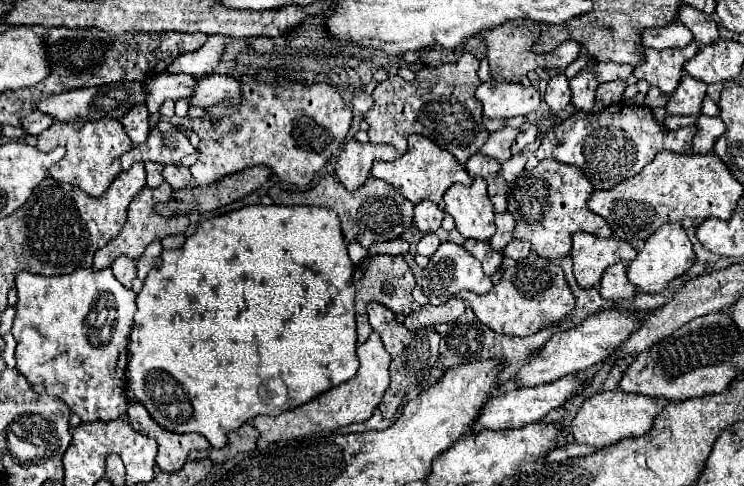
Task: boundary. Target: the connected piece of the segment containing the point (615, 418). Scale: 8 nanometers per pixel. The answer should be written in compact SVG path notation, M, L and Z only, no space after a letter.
M613 390L613 392L599 392L583 402L579 408L579 414L571 422L571 434L573 442L587 444L593 448L605 448L613 446L623 438L637 438L649 432L653 428L653 422L657 414L667 406L665 398L653 398L645 394L629 394L623 390Z

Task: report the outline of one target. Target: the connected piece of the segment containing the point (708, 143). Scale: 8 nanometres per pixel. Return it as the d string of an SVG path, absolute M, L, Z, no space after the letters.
M699 116L697 120L697 134L693 138L693 152L707 154L713 150L717 138L725 132L725 124L719 116Z

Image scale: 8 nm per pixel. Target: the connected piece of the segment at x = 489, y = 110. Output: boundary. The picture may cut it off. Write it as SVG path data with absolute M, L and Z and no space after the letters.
M483 82L475 92L477 100L483 104L483 114L487 118L511 118L527 116L539 110L539 92L533 86L509 84L509 82Z

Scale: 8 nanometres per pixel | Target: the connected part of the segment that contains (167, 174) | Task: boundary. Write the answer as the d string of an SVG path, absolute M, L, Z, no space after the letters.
M167 164L163 168L163 178L173 186L173 190L185 188L191 182L191 172L181 164Z

